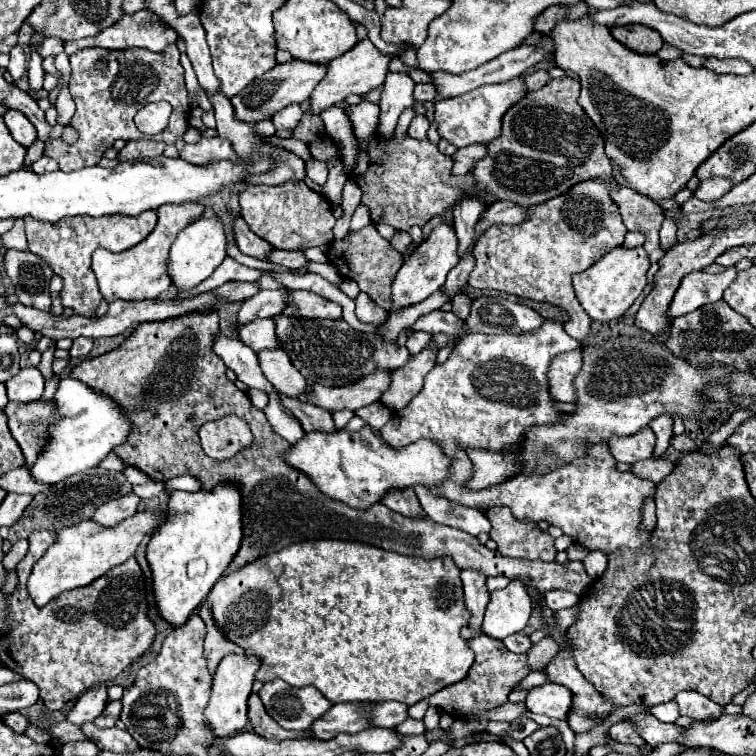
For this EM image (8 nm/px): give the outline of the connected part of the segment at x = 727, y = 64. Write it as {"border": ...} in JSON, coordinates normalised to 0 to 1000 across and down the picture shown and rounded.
{"border":[[[937,77],[931,82],[931,90],[947,95],[947,98],[992,98],[995,87],[987,85],[987,79],[950,79],[950,77]]]}

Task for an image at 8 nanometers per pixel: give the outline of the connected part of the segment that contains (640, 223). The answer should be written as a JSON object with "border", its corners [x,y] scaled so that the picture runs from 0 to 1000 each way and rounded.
{"border":[[[817,243],[817,249],[810,254],[812,254],[810,262],[817,267],[828,302],[854,310],[852,328],[854,328],[860,344],[870,347],[878,336],[870,325],[873,323],[870,304],[878,291],[878,278],[870,270],[865,270],[865,265],[857,265],[857,259],[847,259],[844,254],[839,254],[831,246]]]}

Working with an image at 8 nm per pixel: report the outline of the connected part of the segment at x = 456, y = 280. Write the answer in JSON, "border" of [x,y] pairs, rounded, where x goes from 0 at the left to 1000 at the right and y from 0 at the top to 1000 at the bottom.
{"border":[[[619,336],[614,344],[608,344],[608,347],[593,360],[593,368],[590,368],[590,376],[587,376],[585,386],[587,386],[593,394],[603,392],[603,389],[611,384],[611,378],[619,373],[619,362],[624,360],[624,354],[627,354],[627,341]]]}

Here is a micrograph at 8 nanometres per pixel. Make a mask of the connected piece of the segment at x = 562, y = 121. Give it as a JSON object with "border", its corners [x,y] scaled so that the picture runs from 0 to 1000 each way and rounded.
{"border":[[[749,101],[725,108],[720,116],[709,122],[698,122],[690,135],[680,138],[667,151],[664,177],[643,190],[646,196],[643,209],[632,212],[624,225],[635,249],[643,249],[659,265],[706,272],[751,254],[751,249],[772,238],[810,238],[812,235],[810,214],[799,204],[799,183],[765,138],[765,127],[767,127],[767,108],[762,103]]]}

